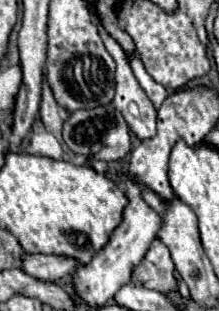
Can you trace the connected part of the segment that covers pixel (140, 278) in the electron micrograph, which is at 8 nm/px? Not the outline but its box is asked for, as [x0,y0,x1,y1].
[131,240,179,294]

